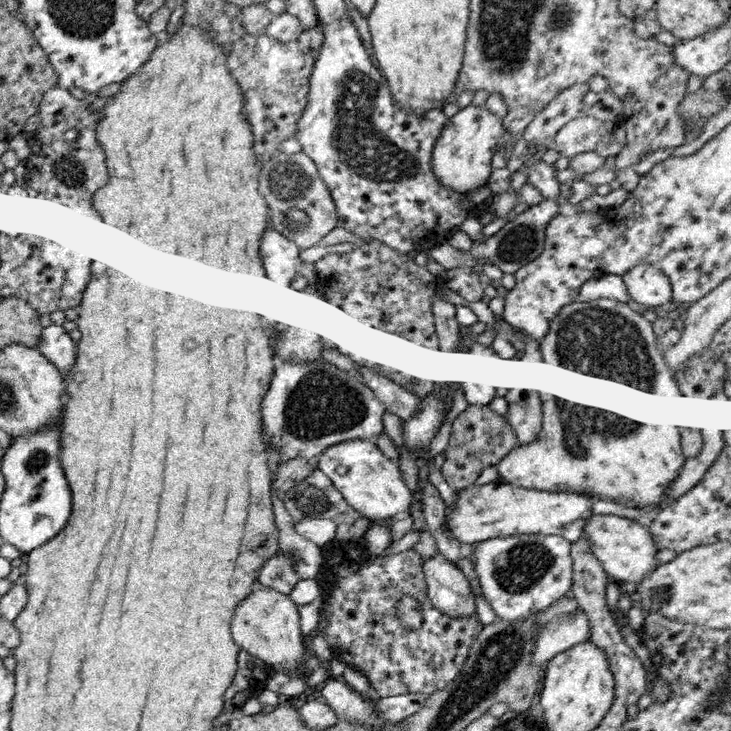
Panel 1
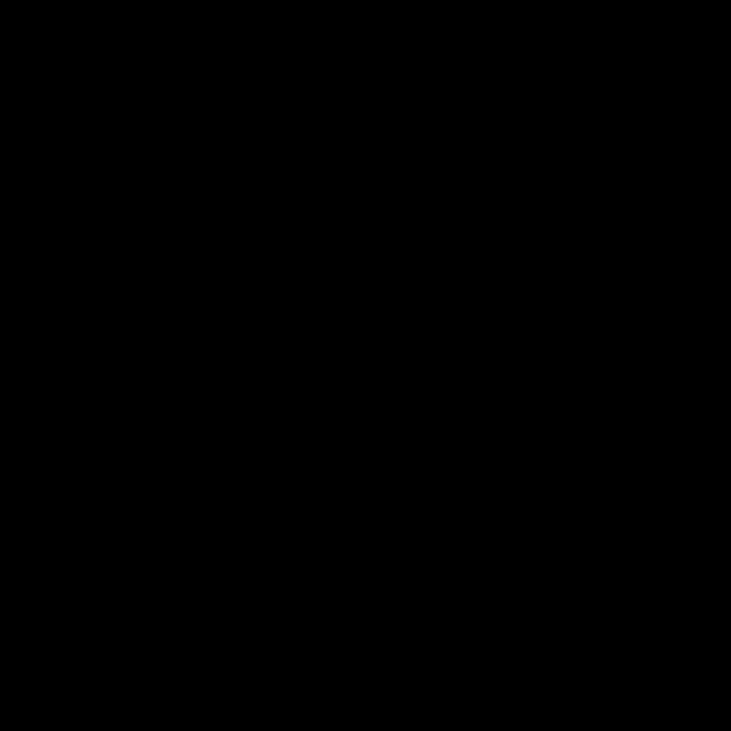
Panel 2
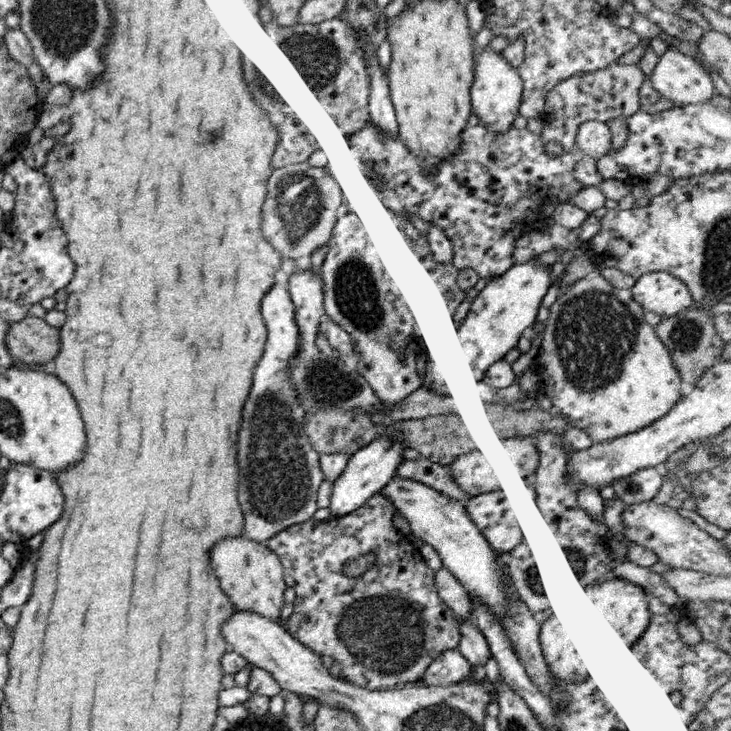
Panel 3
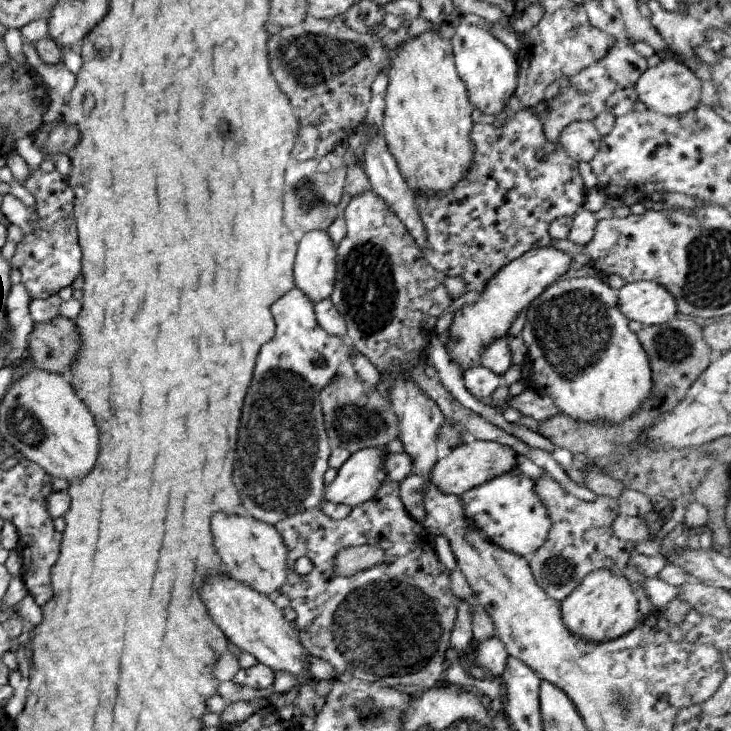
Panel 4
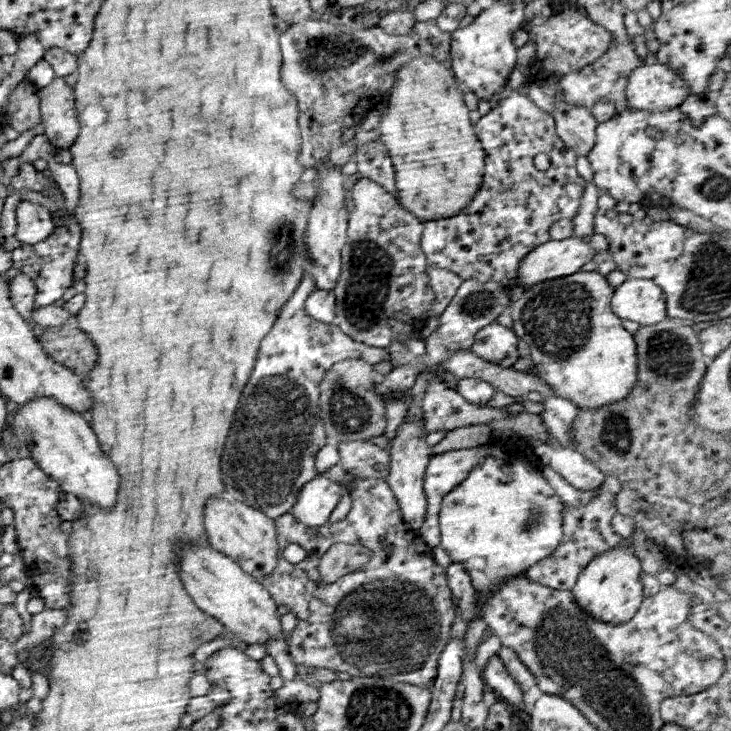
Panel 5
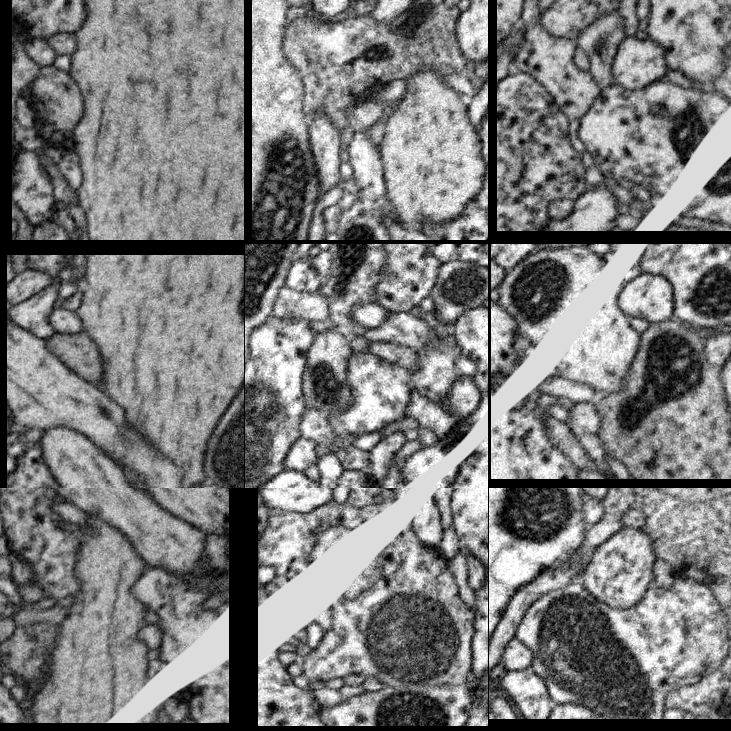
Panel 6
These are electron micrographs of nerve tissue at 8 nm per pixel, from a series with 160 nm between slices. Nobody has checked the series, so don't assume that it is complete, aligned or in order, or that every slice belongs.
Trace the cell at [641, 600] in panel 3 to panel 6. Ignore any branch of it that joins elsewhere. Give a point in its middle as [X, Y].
[620, 574]

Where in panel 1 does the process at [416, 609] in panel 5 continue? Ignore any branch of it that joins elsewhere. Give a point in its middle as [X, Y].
[360, 589]

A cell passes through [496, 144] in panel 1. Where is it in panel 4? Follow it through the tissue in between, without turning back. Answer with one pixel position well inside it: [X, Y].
[489, 71]

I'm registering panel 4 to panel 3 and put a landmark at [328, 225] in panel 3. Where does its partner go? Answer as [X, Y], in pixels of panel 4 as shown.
[337, 219]

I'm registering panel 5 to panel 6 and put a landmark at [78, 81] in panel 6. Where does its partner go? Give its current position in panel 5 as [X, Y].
[82, 101]

